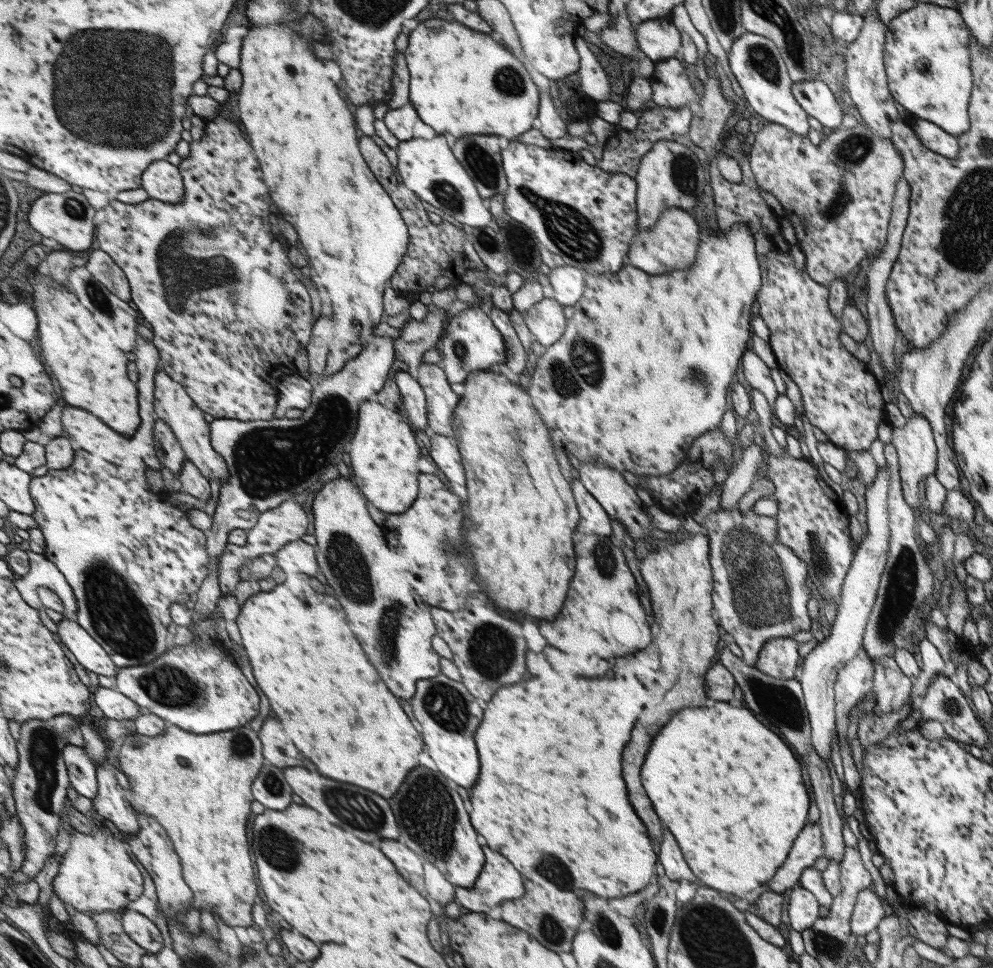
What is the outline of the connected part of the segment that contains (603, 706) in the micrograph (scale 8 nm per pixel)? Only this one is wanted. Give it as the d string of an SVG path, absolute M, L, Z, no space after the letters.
M560 618L562 622L558 626L562 626L562 634L566 634L566 644L570 648L570 652L564 652L556 646L546 646L541 653L535 654L530 652L530 673L533 678L514 686L504 686L498 690L498 694L494 694L492 702L486 706L486 718L482 720L482 730L478 730L478 750L482 750L482 782L478 782L478 786L474 786L472 790L472 812L474 814L474 826L478 826L478 834L482 834L488 842L488 846L494 852L500 852L504 858L508 858L528 880L538 882L544 886L544 880L554 882L560 890L572 890L572 888L584 888L590 890L598 896L604 898L622 898L628 894L634 894L642 890L650 878L654 876L654 866L658 862L658 856L646 836L646 826L642 824L642 820L636 816L632 804L628 802L628 792L626 792L626 784L622 778L622 750L630 740L630 732L638 720L638 716L644 710L644 702L648 700L648 694L644 690L644 686L638 680L632 678L598 678L598 680L586 680L578 674L574 674L574 660L588 660L588 658L600 658L598 654L594 654L592 648L602 648L596 646L596 638L588 638L592 632L592 626L582 626L578 622L572 622L570 618Z

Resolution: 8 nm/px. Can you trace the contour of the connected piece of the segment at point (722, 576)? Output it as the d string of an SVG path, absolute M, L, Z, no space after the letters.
M739 507L732 511L718 511L710 513L701 525L708 530L710 563L713 568L713 606L717 610L718 623L726 630L743 652L742 660L755 666L760 660L761 650L770 638L794 636L801 630L811 631L811 618L806 604L810 600L810 588L806 585L808 572L806 563L798 558L792 550L780 545L777 539L776 517L765 517L754 513L753 509L745 514Z

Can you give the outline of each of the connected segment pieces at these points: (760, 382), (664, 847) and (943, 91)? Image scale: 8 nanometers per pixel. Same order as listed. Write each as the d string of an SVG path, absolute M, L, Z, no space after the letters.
M746 351L742 357L742 370L746 380L750 382L754 389L764 394L773 410L774 402L776 402L779 393L776 392L776 386L770 378L768 366L754 352Z
M664 830L664 834L662 834L659 853L661 854L661 863L665 868L665 875L668 878L676 881L699 882L699 879L692 874L692 870L688 868L688 864L684 862L682 852L680 852L674 836L668 830Z
M916 3L916 6L900 13L886 24L884 47L884 70L888 88L896 102L918 119L937 123L947 134L958 137L970 129L968 103L972 93L972 71L970 70L970 29L964 16L955 8L933 3Z

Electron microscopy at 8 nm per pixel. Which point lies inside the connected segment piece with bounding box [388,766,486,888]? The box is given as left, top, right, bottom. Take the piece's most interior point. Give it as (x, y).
(429, 808)

